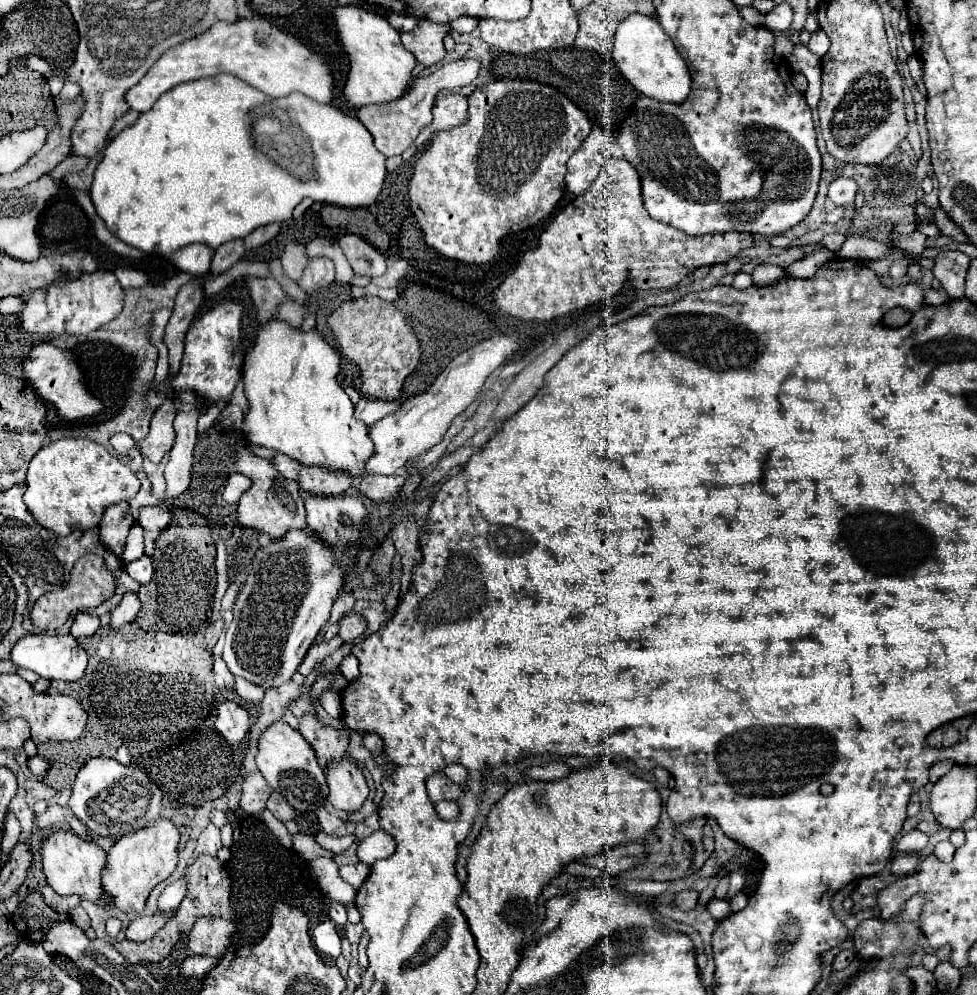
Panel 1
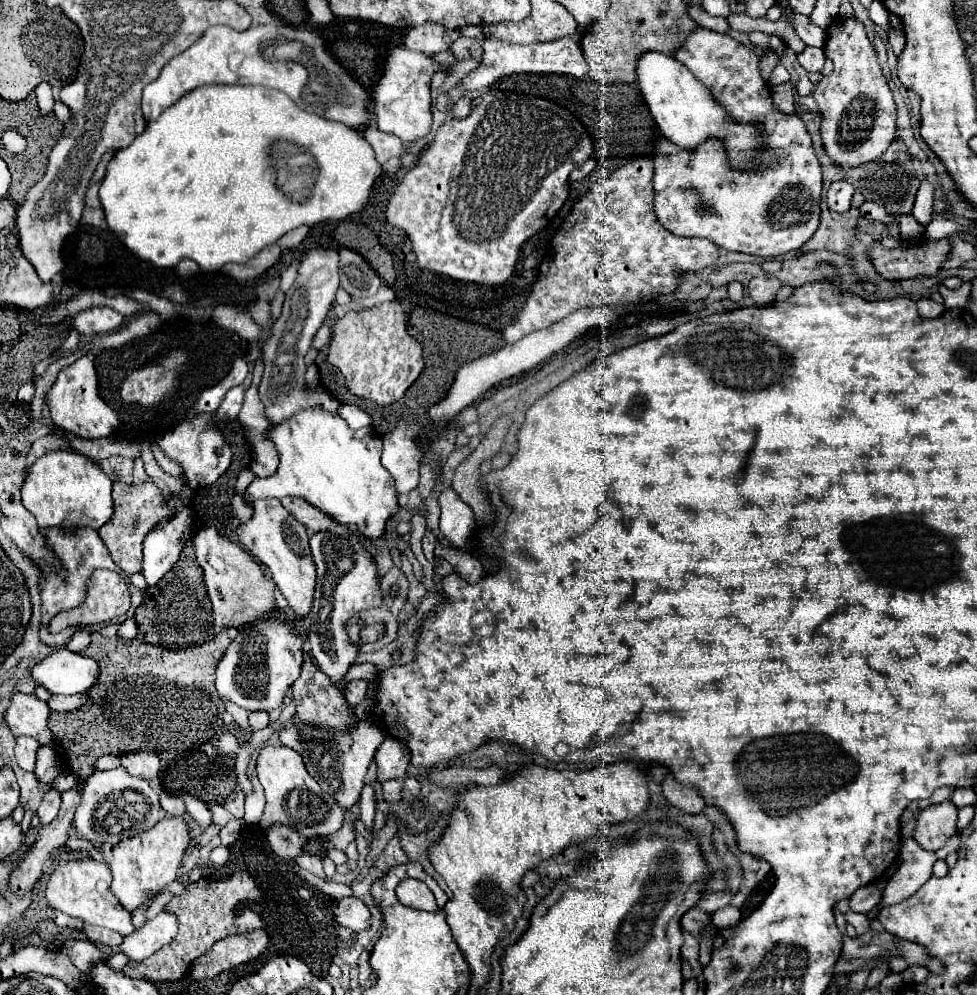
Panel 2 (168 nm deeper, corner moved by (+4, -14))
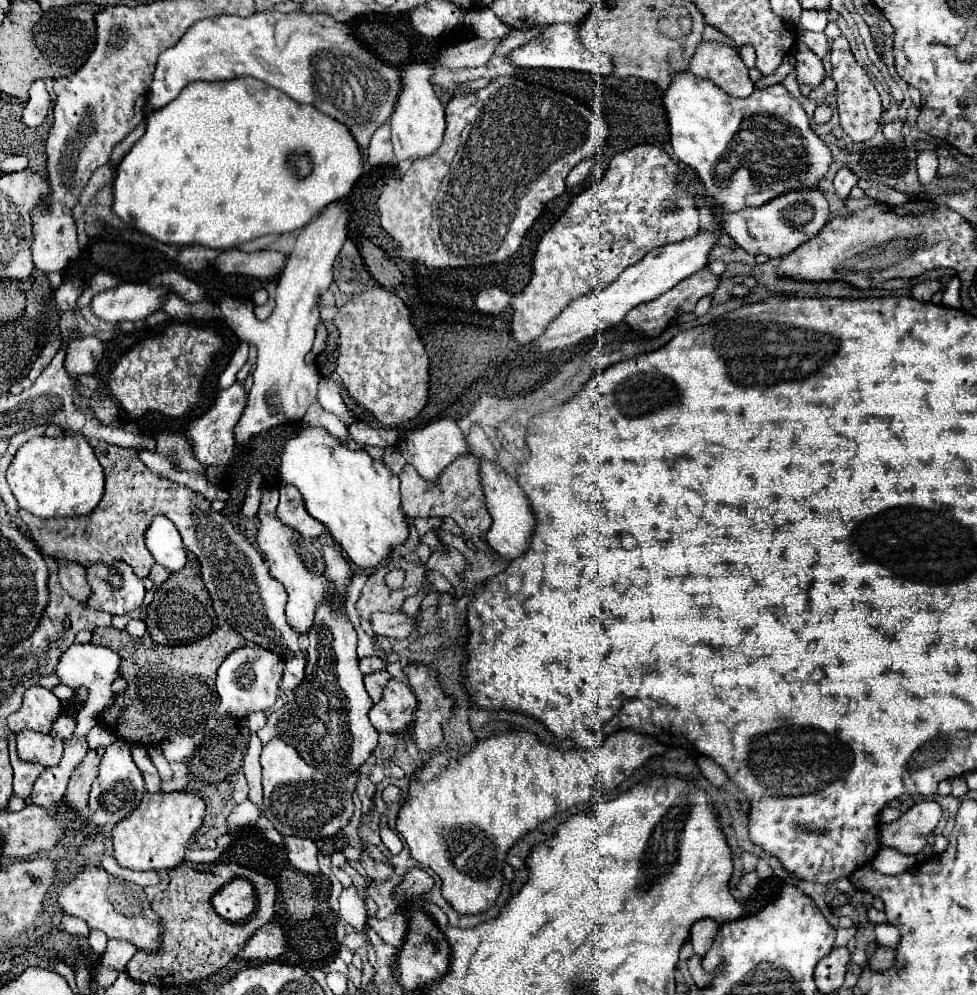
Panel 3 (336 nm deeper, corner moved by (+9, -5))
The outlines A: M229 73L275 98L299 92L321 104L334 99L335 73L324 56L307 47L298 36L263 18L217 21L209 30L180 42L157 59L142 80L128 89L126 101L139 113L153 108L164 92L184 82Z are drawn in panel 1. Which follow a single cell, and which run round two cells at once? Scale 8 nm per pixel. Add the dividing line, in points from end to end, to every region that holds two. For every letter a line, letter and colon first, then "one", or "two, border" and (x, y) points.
A: one

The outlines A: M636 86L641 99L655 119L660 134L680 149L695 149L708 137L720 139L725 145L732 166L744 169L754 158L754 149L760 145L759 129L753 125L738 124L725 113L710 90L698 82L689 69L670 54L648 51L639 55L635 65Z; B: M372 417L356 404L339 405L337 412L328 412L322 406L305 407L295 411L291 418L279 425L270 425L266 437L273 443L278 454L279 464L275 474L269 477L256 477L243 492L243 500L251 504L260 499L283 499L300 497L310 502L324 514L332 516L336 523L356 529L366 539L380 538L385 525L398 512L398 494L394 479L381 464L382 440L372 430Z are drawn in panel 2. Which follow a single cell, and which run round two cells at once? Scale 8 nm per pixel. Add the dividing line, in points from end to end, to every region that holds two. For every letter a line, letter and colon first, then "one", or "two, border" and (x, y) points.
A: one
B: two, border (336, 412), (352, 429), (370, 427)

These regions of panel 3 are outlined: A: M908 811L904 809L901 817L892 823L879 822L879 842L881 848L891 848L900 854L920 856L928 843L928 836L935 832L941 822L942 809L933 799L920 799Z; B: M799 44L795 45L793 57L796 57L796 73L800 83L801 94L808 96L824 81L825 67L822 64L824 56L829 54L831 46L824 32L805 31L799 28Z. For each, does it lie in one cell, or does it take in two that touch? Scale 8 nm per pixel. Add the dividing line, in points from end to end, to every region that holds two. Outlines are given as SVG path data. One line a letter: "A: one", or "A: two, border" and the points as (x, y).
A: one
B: two, border (800, 43), (805, 44), (821, 60)

